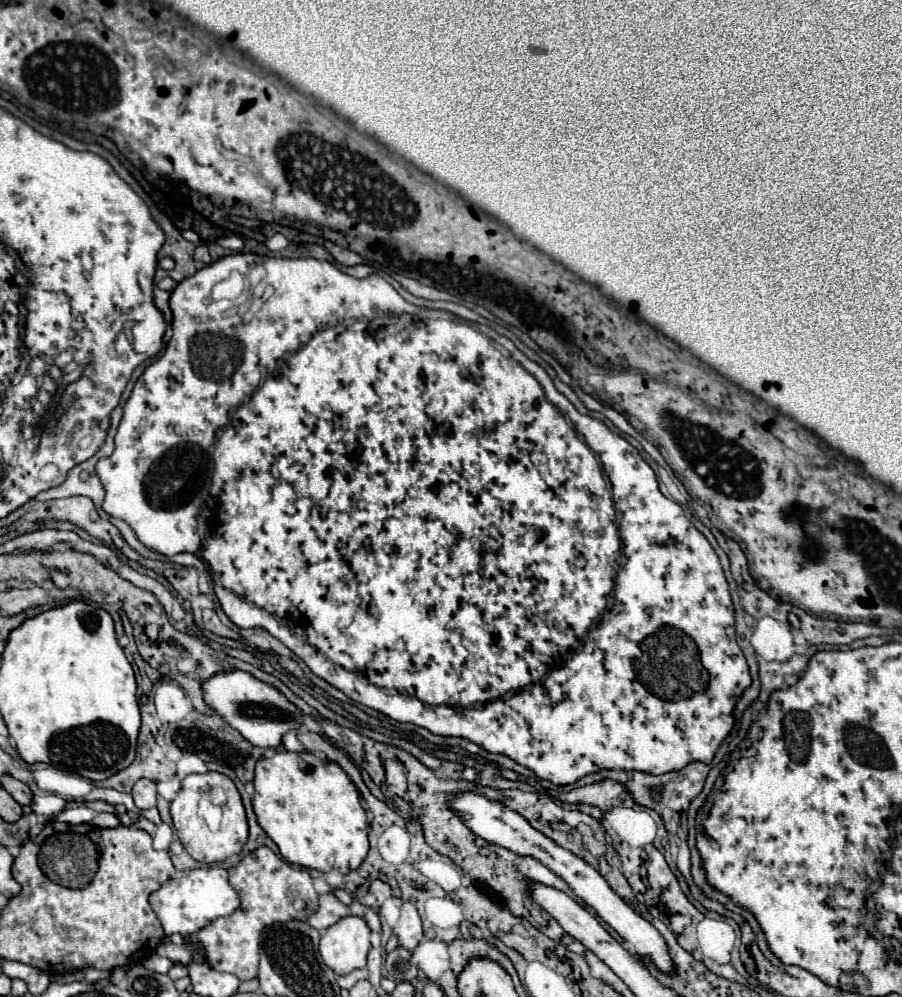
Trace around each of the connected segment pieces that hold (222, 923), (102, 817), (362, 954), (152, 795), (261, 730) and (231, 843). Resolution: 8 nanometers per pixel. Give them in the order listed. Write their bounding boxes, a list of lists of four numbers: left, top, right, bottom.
[[188,847,318,981],[89,813,120,828],[320,917,370,975],[132,779,156,809],[202,669,304,749],[170,771,248,863]]

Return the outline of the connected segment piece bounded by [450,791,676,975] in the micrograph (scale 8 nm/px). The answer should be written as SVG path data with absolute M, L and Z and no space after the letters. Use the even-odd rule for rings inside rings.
M464 791L464 793L454 793L450 799L450 809L462 819L462 823L478 837L482 837L488 843L506 847L518 855L526 855L536 859L538 863L542 863L544 867L548 867L554 875L558 875L562 881L566 881L566 885L588 905L592 907L598 917L612 927L624 941L624 947L630 949L634 955L648 959L656 965L658 971L666 973L666 975L674 975L676 965L668 953L668 945L664 941L664 937L658 933L658 929L654 925L650 925L646 919L642 919L630 905L626 905L612 889L610 885L604 881L604 877L592 869L586 861L582 861L580 857L576 857L574 853L562 849L560 845L556 845L552 839L548 839L544 833L540 833L538 829L534 829L520 813L508 809L506 805L492 801L480 793L474 791Z

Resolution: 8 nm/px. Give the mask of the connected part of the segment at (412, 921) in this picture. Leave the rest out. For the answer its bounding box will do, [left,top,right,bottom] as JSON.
[392,901,424,951]

